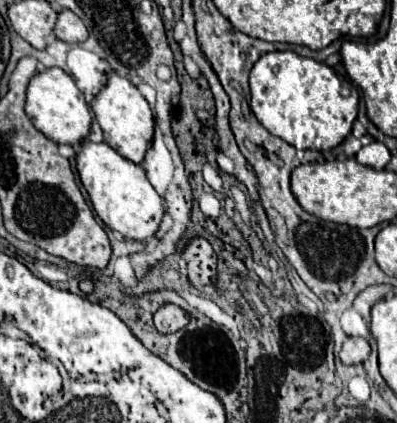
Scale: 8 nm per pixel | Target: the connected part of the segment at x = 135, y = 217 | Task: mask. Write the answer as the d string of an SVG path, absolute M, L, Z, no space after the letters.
M86 139L78 153L78 175L88 191L96 215L108 229L118 231L124 239L142 243L156 235L166 211L162 197L150 185L142 165L124 159L106 143L92 143L90 139Z

